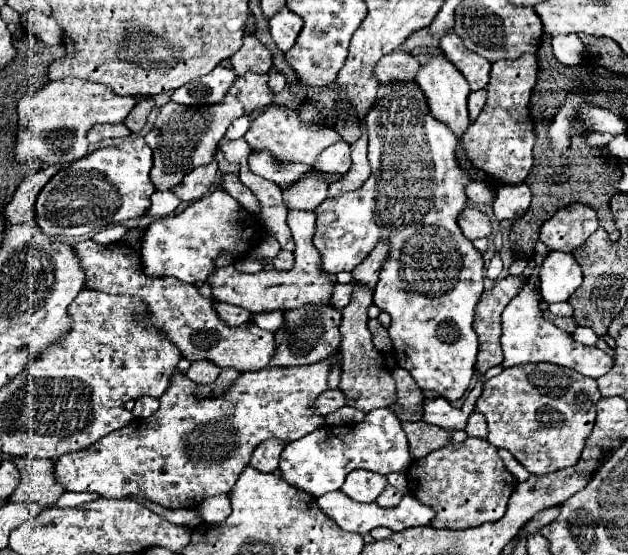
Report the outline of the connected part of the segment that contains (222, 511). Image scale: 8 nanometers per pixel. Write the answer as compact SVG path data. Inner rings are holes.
M223 493L223 495L207 497L197 509L199 509L199 515L205 523L221 523L223 519L227 519L231 515L231 501Z

